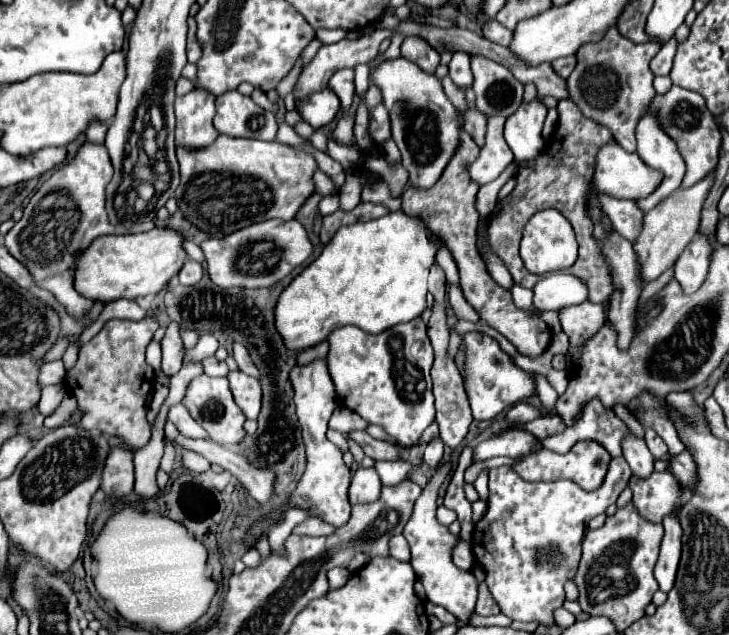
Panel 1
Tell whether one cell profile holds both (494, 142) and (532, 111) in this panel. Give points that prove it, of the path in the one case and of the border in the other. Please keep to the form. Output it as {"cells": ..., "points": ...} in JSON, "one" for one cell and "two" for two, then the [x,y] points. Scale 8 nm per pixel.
{"cells":"two","points":[[507,117],[507,121],[504,125],[504,137],[507,141],[507,144],[509,145],[509,148],[511,148],[512,153],[514,154],[514,160]]}

